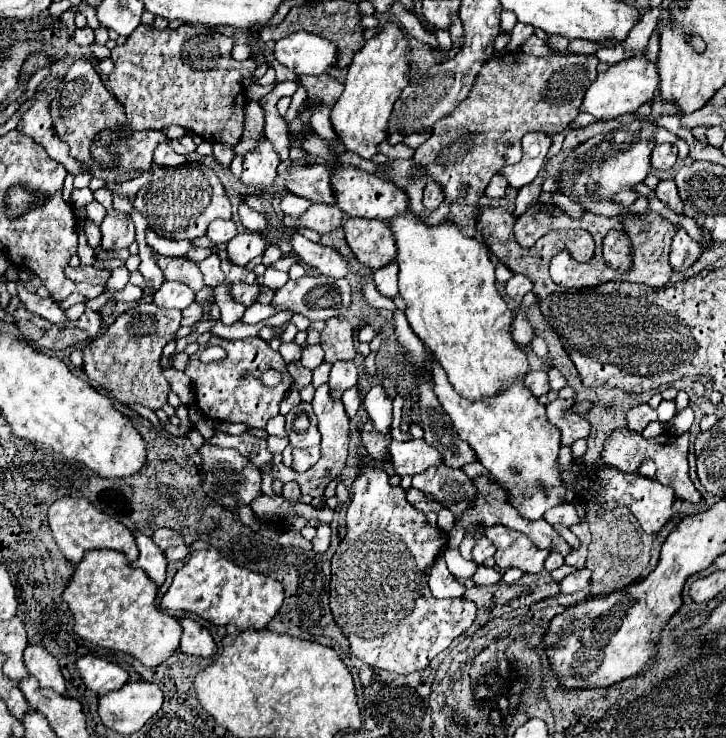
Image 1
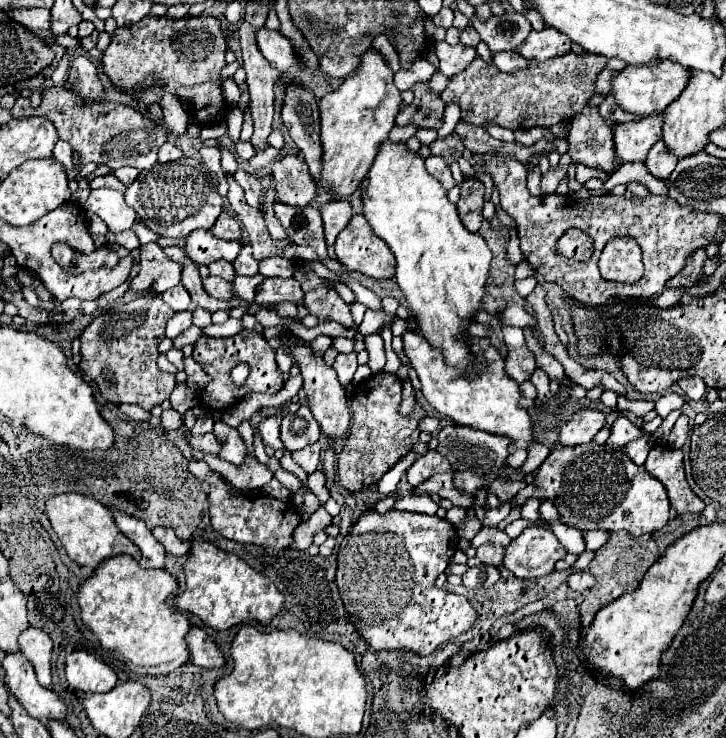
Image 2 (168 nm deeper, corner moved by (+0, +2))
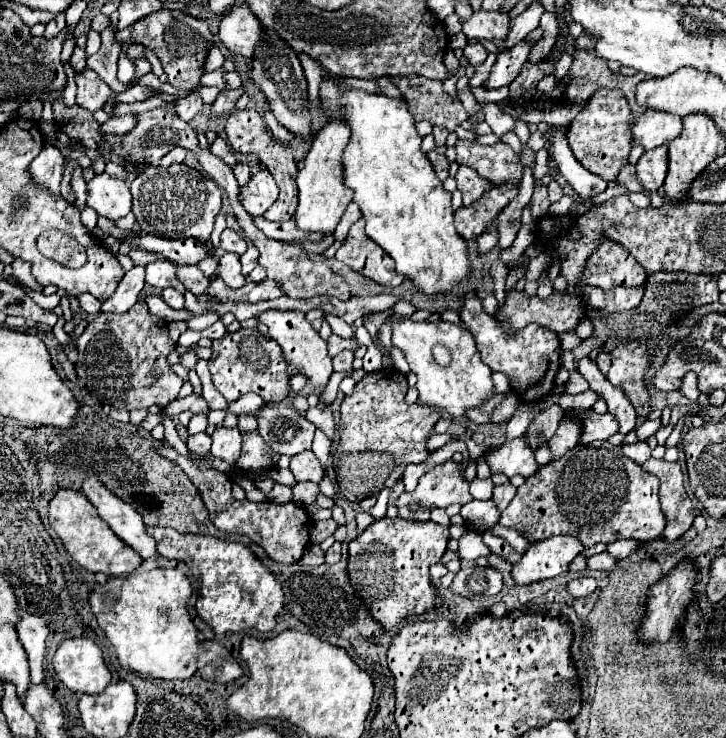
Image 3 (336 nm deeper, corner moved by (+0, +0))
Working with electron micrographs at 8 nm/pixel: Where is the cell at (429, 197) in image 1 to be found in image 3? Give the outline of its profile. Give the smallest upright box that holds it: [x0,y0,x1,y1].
[427,148,449,182]

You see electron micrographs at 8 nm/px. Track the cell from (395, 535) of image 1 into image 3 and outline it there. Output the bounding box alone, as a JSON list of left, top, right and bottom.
[349,518,447,630]

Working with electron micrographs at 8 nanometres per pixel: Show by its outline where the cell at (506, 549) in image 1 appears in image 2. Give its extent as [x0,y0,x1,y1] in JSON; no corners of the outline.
[503,526,565,578]

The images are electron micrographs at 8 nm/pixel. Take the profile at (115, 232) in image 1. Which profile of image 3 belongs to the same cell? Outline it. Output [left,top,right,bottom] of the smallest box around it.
[87,172,131,220]

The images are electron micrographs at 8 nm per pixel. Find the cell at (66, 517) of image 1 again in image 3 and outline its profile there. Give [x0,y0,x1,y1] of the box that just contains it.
[49,490,143,576]

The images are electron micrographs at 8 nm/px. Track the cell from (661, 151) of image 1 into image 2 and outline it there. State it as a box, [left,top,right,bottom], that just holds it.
[645,140,677,178]

